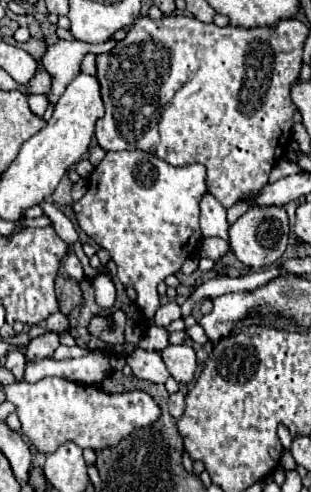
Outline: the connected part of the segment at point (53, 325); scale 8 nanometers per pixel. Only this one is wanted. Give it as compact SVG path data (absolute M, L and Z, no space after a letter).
M54 312L46 318L48 322L48 330L50 332L56 332L56 334L62 334L68 330L68 318L62 314L62 312Z

